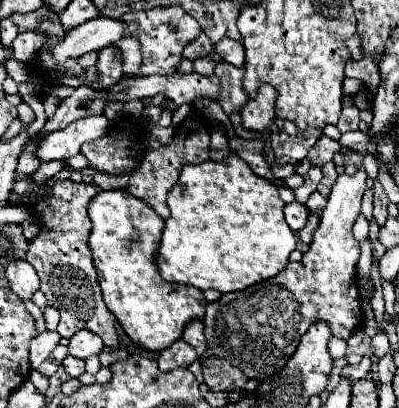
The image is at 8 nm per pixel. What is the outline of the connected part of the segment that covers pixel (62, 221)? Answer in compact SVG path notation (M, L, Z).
M56 180L44 196L34 204L34 216L44 222L40 226L40 234L28 242L26 260L34 266L40 276L40 290L46 294L48 304L56 306L62 314L58 324L58 334L62 338L70 338L74 332L86 328L98 334L106 346L116 348L116 318L106 308L102 300L102 290L96 280L96 270L92 264L92 254L88 248L90 236L90 218L86 214L90 200L98 194L96 184L88 182L72 182L72 180Z

